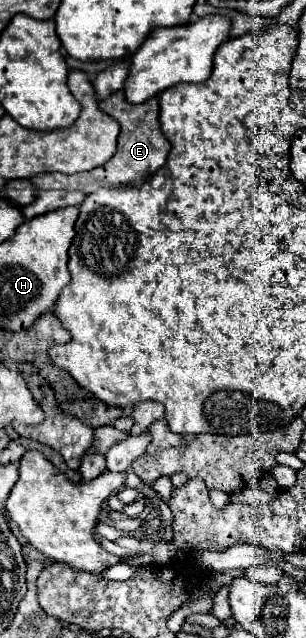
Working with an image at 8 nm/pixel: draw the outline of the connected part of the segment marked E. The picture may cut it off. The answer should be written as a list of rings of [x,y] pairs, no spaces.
[[[114,91],[108,99],[100,103],[100,109],[120,123],[120,135],[118,135],[118,149],[116,155],[106,161],[102,167],[86,171],[86,173],[40,173],[32,177],[32,183],[38,189],[66,189],[66,191],[84,191],[94,193],[96,187],[116,187],[116,185],[140,185],[148,181],[156,171],[160,171],[166,163],[166,155],[170,153],[170,141],[162,135],[160,123],[158,123],[158,97],[152,97],[144,103],[130,103],[124,97],[124,91]]]

